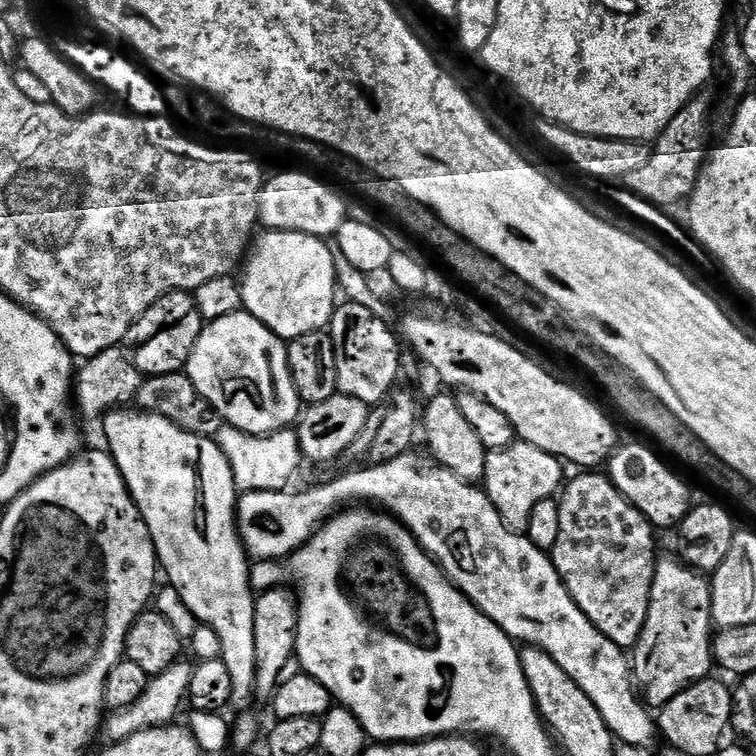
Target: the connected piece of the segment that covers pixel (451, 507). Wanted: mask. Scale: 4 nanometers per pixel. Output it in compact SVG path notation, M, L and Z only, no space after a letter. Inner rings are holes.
M409 450L393 461L386 461L384 464L369 463L368 468L346 472L317 488L308 488L305 492L258 490L243 493L236 501L236 526L240 530L244 549L256 562L283 561L298 551L329 516L335 516L337 512L357 502L371 502L401 520L429 556L439 564L452 585L478 611L486 614L486 618L493 620L511 636L513 641L546 650L546 654L550 654L550 658L554 658L554 662L558 662L558 666L562 666L562 670L566 670L566 674L570 674L570 678L574 678L574 682L582 686L590 702L598 706L598 714L602 714L606 726L610 726L613 736L621 745L629 744L632 748L650 747L658 740L658 724L634 687L634 668L630 663L629 653L610 642L610 638L606 638L606 634L597 630L594 622L590 622L590 618L582 614L579 606L572 601L570 590L566 590L558 570L552 565L551 555L534 546L534 542L530 542L525 533L510 531L506 522L502 522L498 510L494 510L494 502L490 502L483 487L467 484L465 480L437 464L431 455L423 455L419 456L416 450Z

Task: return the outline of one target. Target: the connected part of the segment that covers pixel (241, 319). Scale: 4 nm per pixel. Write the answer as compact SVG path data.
M241 310L205 323L202 334L194 346L186 365L190 382L218 410L221 421L229 428L237 428L251 436L269 436L271 432L283 432L297 423L302 412L302 401L296 393L294 378L288 365L288 346L271 332L258 318Z

